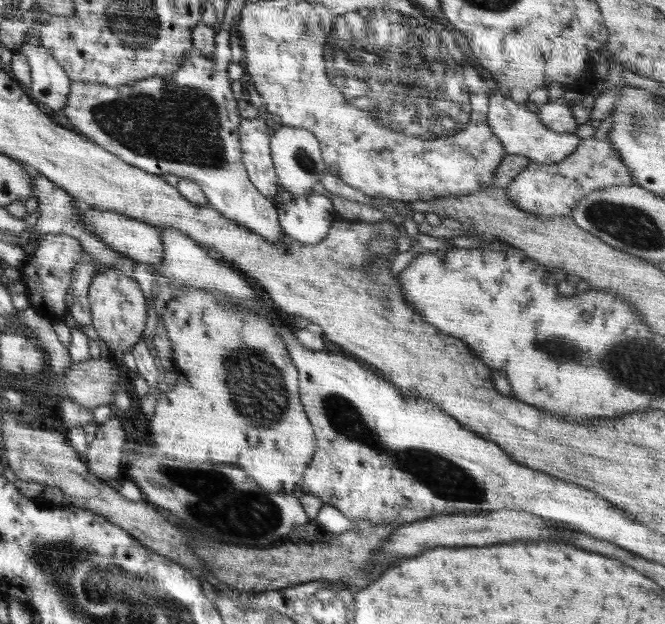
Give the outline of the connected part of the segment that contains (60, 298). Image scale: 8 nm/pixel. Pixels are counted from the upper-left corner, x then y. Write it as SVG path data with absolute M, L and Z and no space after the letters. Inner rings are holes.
M45 234L41 237L36 252L26 258L20 268L19 276L26 286L25 294L31 306L50 322L64 321L70 312L65 296L70 292L70 281L76 265L83 255L83 247L77 238L67 234Z

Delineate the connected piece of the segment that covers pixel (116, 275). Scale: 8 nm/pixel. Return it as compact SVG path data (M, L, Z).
M118 267L98 271L92 278L88 290L91 323L102 340L107 354L112 352L113 357L121 357L125 352L131 352L132 347L142 338L148 312L146 298L142 294L132 275L125 276Z

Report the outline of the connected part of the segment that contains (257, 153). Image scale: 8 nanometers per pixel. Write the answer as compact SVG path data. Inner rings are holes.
M263 113L254 119L241 118L239 128L242 162L252 185L266 198L278 205L278 180L271 159L271 145L268 133L272 124Z

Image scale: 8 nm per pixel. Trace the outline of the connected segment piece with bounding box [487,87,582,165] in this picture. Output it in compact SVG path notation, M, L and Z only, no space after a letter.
M494 87L487 97L489 99L488 126L499 138L506 155L514 154L528 158L529 163L546 165L558 164L578 150L578 144L582 142L578 135L568 134L567 132L560 134L550 130L542 124L538 113L530 112L524 104L516 104L504 90Z

